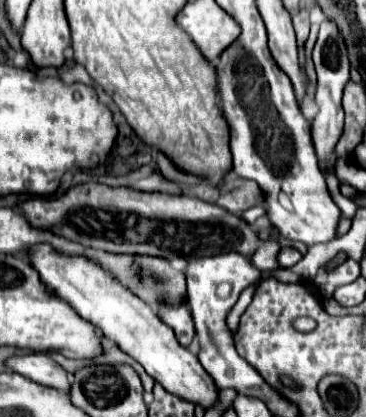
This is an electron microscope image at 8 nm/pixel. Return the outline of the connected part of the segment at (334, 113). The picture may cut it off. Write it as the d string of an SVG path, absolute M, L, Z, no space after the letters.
M324 21L320 27L320 35L312 53L316 73L318 73L318 89L316 89L316 103L320 107L320 113L312 121L312 141L316 147L316 155L320 159L320 167L334 167L334 147L340 139L342 127L344 127L344 111L340 105L344 85L350 81L350 65L348 65L348 49L344 49L344 41L340 41L340 33L336 33L336 25L332 21Z

